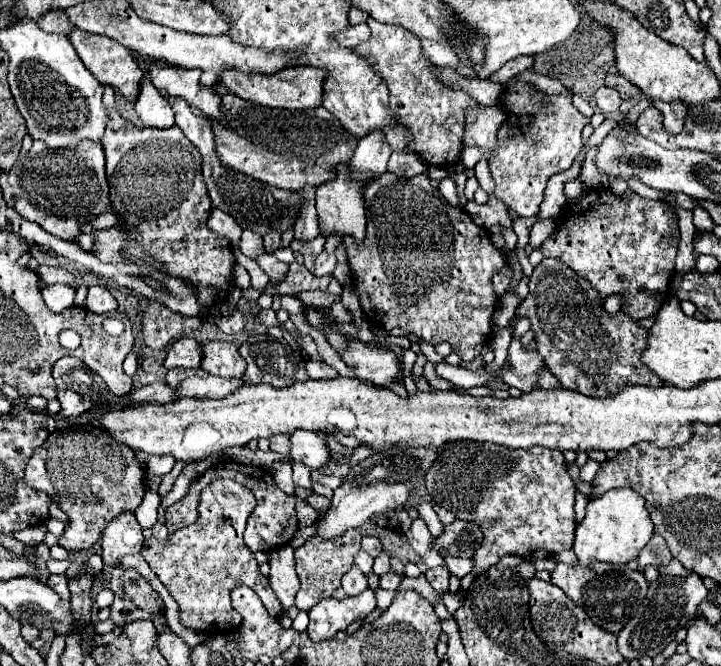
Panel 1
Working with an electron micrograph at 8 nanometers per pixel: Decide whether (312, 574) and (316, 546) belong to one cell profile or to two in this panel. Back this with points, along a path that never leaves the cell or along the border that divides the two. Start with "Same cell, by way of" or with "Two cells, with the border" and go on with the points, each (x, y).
Same cell, by way of (310, 563)

